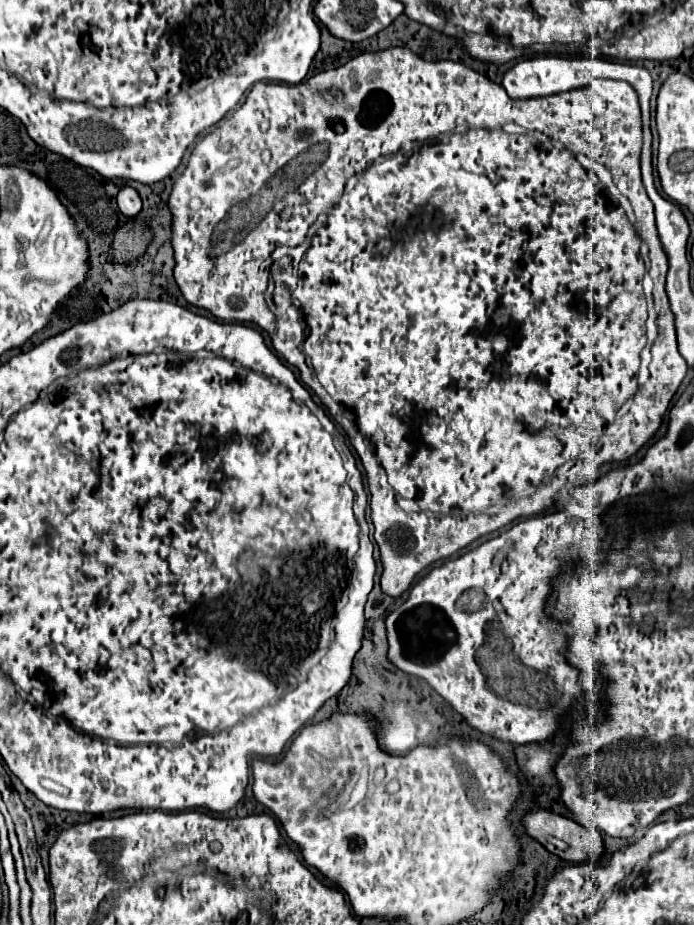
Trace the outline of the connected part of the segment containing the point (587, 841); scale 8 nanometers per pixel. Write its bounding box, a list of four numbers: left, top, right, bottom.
[523,808,605,864]

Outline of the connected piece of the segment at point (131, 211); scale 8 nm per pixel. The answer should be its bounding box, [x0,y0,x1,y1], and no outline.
[117,186,141,218]

